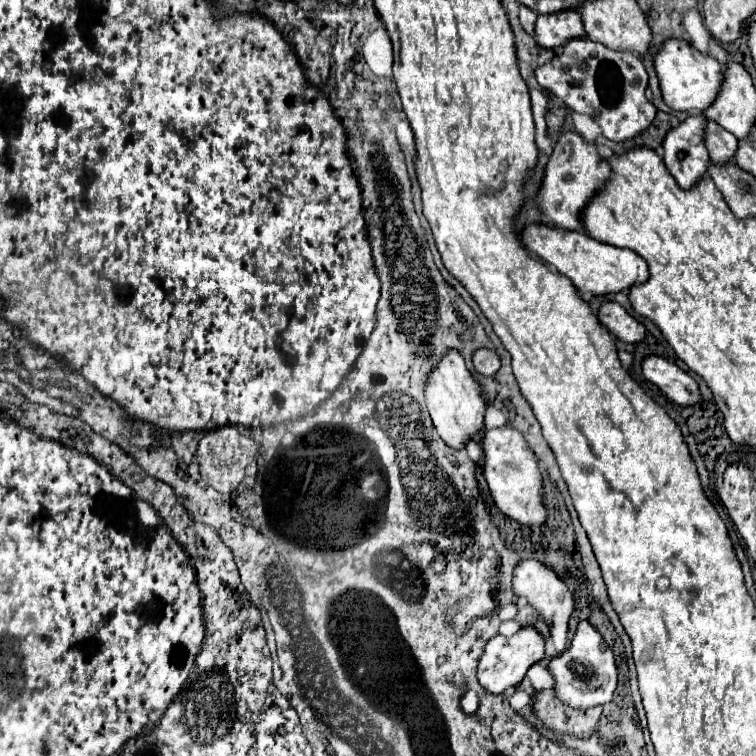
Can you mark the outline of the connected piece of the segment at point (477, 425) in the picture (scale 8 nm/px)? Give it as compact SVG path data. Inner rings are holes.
M454 348L444 352L444 356L436 362L436 366L432 366L432 372L428 372L428 380L424 382L424 396L426 396L426 404L428 404L432 422L440 438L448 446L462 448L468 438L482 432L486 400L482 396L480 384L468 372L462 354L456 352Z

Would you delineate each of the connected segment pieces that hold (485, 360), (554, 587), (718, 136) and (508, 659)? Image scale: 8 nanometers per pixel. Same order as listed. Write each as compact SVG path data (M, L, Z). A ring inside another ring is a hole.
M486 348L476 350L472 362L474 362L476 372L482 374L482 376L492 376L492 374L496 374L498 368L500 368L500 358L498 358L498 354L496 354L494 350L486 350Z
M522 560L516 570L514 570L514 578L512 578L512 590L518 598L524 598L550 626L550 634L552 634L552 642L556 646L556 652L562 652L566 648L566 632L568 632L568 618L574 610L574 600L572 594L568 592L568 586L542 562L538 560Z
M706 120L704 128L704 138L706 138L706 148L710 152L710 158L716 164L726 164L732 162L732 156L736 152L736 136L732 136L726 128L720 128L720 124L712 124L712 120Z
M532 626L520 628L514 636L494 636L486 644L484 654L478 662L478 682L490 694L504 694L510 688L516 688L522 682L526 670L542 658L544 658L544 638Z

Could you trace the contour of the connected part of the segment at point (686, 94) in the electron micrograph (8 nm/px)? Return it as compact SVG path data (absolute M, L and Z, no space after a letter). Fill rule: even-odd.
M668 38L664 42L664 46L658 48L658 52L654 54L654 70L660 80L660 90L662 90L664 102L672 110L678 110L678 112L706 110L712 104L712 100L716 98L720 84L724 80L722 66L718 60L698 52L692 44L688 44L686 40L678 40L678 38Z

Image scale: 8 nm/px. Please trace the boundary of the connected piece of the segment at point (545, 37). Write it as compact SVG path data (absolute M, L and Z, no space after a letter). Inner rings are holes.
M554 12L552 16L538 14L534 36L540 46L556 48L564 46L574 36L584 36L584 28L578 12Z

